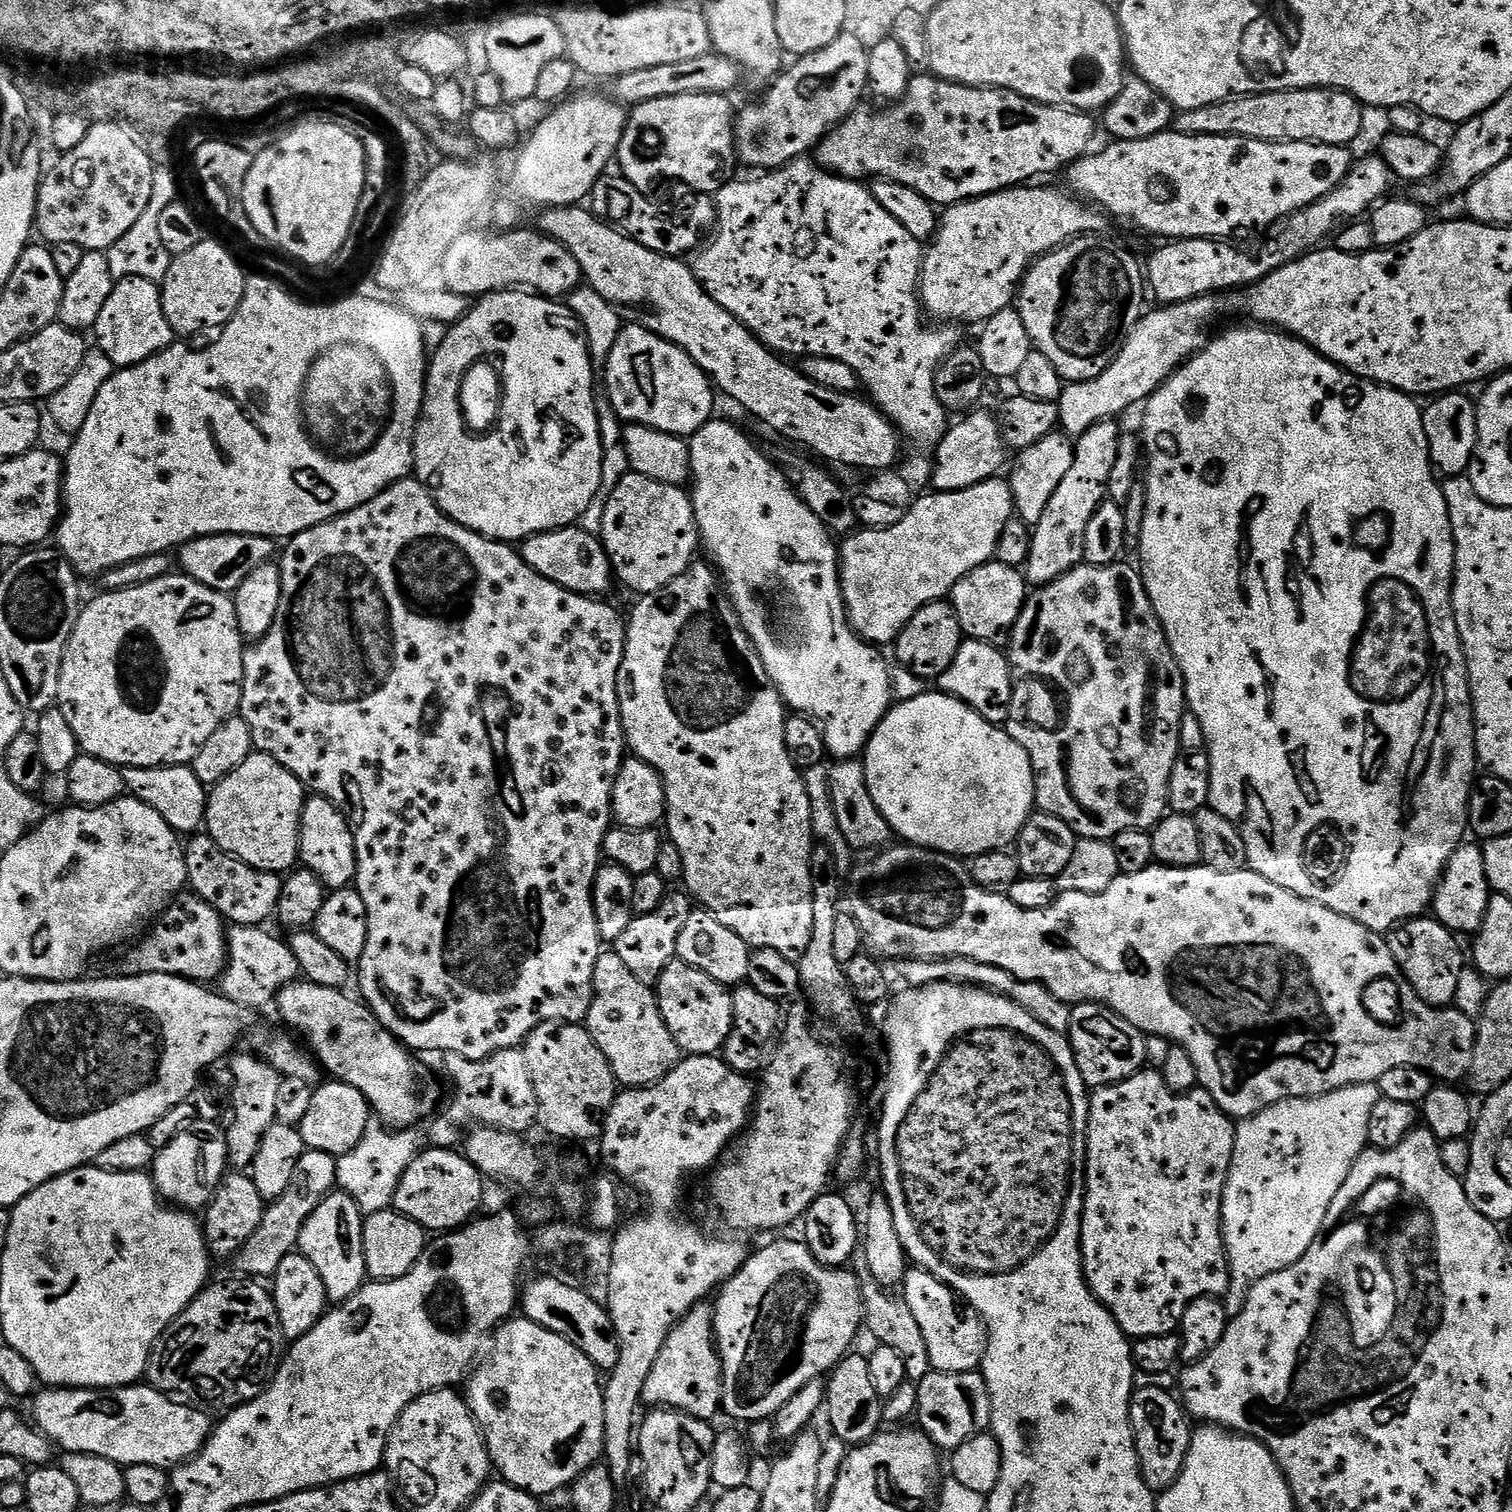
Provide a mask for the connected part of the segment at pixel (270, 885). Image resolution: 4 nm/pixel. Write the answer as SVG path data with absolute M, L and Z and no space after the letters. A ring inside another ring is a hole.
M196 834L189 840L192 841L184 844L184 857L188 871L188 884L195 895L206 901L215 912L220 913L225 921L236 926L260 926L265 923L263 920L271 921L275 917L278 898L284 885L284 880L277 873L259 872L246 862L242 862L237 856L227 856L226 853L220 851L219 846L207 834Z

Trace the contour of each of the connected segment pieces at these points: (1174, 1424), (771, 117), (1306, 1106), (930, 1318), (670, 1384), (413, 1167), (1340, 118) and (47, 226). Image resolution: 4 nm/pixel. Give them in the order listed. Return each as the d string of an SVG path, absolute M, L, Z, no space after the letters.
M1137 1387L1133 1391L1130 1406L1132 1433L1140 1459L1140 1475L1156 1494L1167 1490L1179 1478L1194 1431L1183 1403L1173 1393L1172 1396L1164 1388Z
M841 32L838 38L834 38L834 42L830 42L830 46L822 46L822 50L814 50L792 63L796 64L789 63L771 81L772 89L757 104L748 104L741 112L739 109L735 113L734 143L736 158L741 165L760 168L756 170L775 170L783 168L792 160L801 159L811 153L841 120L854 112L864 91L869 91L868 48L862 46L862 42L858 42L858 38L849 32Z
M1379 1083L1351 1084L1324 1096L1303 1096L1271 1104L1257 1116L1241 1119L1236 1124L1234 1154L1220 1215L1224 1252L1228 1255L1230 1270L1230 1286L1222 1299L1229 1317L1240 1313L1254 1282L1266 1278L1266 1274L1294 1266L1294 1262L1298 1262L1298 1258L1302 1258L1302 1254L1306 1254L1320 1237L1334 1194L1342 1190L1342 1182L1346 1182L1354 1162L1369 1147L1370 1112L1380 1098Z
M909 1267L904 1275L902 1299L910 1308L929 1350L931 1367L938 1372L975 1372L981 1367L986 1343L982 1317L948 1284L943 1284L925 1268Z
M701 1302L690 1309L670 1330L662 1350L658 1350L658 1358L650 1370L650 1378L646 1378L646 1386L642 1386L642 1401L645 1405L674 1408L678 1412L697 1416L699 1420L715 1421L716 1411L722 1408L724 1382L720 1366L720 1350L716 1346L716 1333L712 1331L712 1313L713 1309L707 1303Z
M428 1146L419 1151L406 1167L397 1189L394 1190L391 1207L406 1218L421 1224L429 1233L447 1234L465 1227L479 1213L476 1211L484 1200L484 1184L486 1185L485 1177L481 1176L480 1171L468 1161L467 1156L450 1148Z
M1293 88L1291 92L1257 92L1255 96L1234 96L1231 100L1223 100L1210 106L1202 106L1198 110L1180 112L1175 117L1175 131L1187 136L1245 136L1248 140L1267 140L1269 142L1287 142L1290 140L1306 140L1318 144L1335 144L1337 146L1351 145L1351 140L1356 140L1360 136L1360 131L1364 128L1364 112L1359 100L1355 100L1348 92L1338 92L1335 88Z
M120 122L93 123L74 150L63 153L52 169L43 173L36 195L35 231L43 243L82 246L85 252L107 252L142 217L154 187L154 161L139 144L137 133Z

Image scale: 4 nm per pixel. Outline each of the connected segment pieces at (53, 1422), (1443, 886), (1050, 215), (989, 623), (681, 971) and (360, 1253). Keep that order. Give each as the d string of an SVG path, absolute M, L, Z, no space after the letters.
M137 1382L127 1388L101 1390L98 1388L54 1388L35 1393L32 1416L37 1428L52 1441L57 1449L64 1452L85 1452L113 1460L115 1464L145 1464L168 1470L192 1459L208 1441L214 1427L211 1420L200 1408L188 1404L175 1404L169 1393Z
M1461 842L1454 850L1450 862L1446 862L1444 872L1440 875L1440 881L1437 882L1432 893L1430 905L1430 912L1434 919L1457 934L1479 932L1482 922L1486 918L1488 904L1494 895L1486 878L1484 849L1479 843L1468 843Z
M1036 186L1003 188L1001 192L976 196L973 200L960 200L957 204L947 205L939 213L936 235L927 245L920 265L918 295L923 311L929 317L937 316L940 319L937 321L940 322L983 322L1013 303L1024 273L1037 258L1061 248L1077 236L1107 233L1109 217L1093 205L1077 198L1071 191L1063 187L1032 187Z
M989 562L970 570L970 574L952 587L950 603L958 614L960 631L967 639L996 642L999 636L1007 637L1011 633L1029 592L1029 585L1020 568Z
M674 959L662 970L654 991L666 1030L674 1034L681 1053L711 1056L723 1049L732 1029L732 992L725 985L714 982L710 974L702 974L702 970Z
M333 1190L302 1226L298 1251L314 1262L318 1274L322 1274L329 1301L346 1301L366 1283L368 1271L364 1257L364 1222L365 1217L361 1215L354 1198L341 1190Z

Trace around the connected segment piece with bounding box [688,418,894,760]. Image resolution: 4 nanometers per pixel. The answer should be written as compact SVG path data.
M713 418L690 438L688 446L690 450L690 462L692 474L690 477L690 495L692 497L692 509L696 515L696 529L700 531L700 543L703 551L708 551L707 559L714 565L719 579L722 581L723 591L732 602L740 616L740 624L746 630L746 634L752 640L752 645L758 650L762 662L766 666L768 676L774 682L774 686L780 692L785 705L793 713L808 716L820 726L820 732L824 736L824 746L829 757L836 760L856 758L868 747L868 739L873 730L880 725L882 718L887 714L894 703L892 694L892 674L890 664L880 657L881 649L873 646L866 640L860 639L848 622L848 614L844 610L844 595L840 589L840 558L838 544L833 533L824 527L823 522L802 502L802 498L792 484L784 476L784 472L775 463L772 464L756 449L756 444L740 428L727 424L724 420Z

